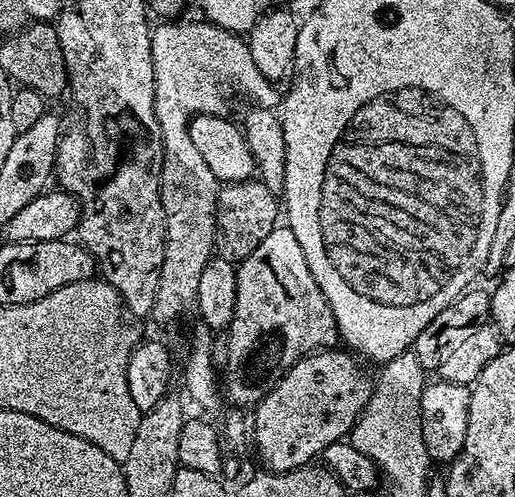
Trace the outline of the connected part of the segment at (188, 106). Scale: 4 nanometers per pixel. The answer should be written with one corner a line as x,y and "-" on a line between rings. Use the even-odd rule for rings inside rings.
163,21
151,32
155,112
163,138
163,182
159,184
159,188
167,222
167,244
161,265
161,281
157,301
151,310
153,319
159,323
171,323
195,307
197,281
201,281
201,271
213,258
215,251
215,206
221,184
213,177
209,165
205,165
201,153
197,153
197,148
193,146
193,140
189,137
191,120
197,115
227,115
229,111
227,106
230,105
234,95
255,99
251,101
268,109
278,108
281,103
281,91
278,91
280,88
258,71
257,65
253,62
253,53
249,53
247,39
242,34
221,29
215,23
198,22

